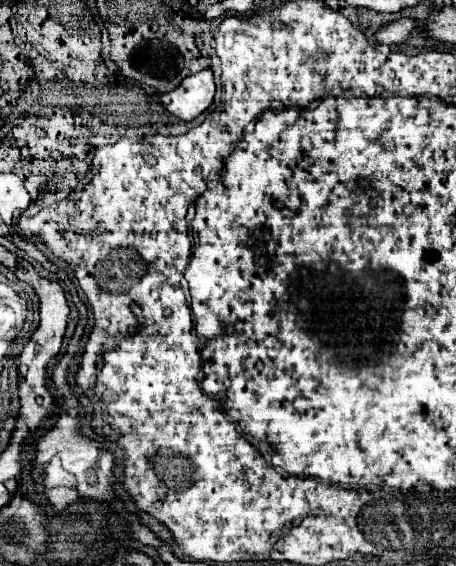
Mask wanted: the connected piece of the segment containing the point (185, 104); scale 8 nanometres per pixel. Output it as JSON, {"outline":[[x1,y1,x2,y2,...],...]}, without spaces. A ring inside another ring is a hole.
{"outline":[[203,69,191,77,185,77,181,85,169,93,167,111,181,121,193,121,201,115,215,97,215,83,211,69]]}

